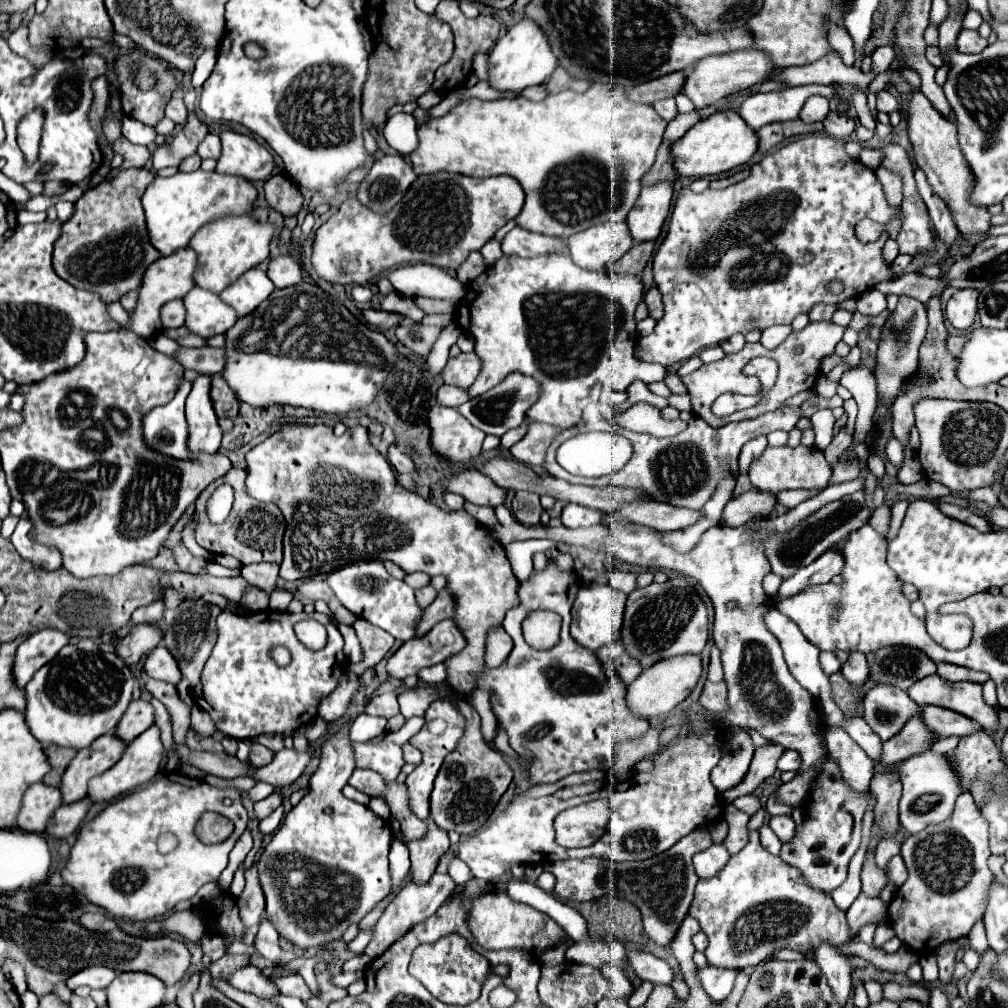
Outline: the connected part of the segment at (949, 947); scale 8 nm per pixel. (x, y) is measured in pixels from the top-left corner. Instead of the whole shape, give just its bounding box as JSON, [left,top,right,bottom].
[935,942,959,984]

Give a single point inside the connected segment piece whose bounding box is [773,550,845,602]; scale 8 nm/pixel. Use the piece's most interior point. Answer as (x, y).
(830, 563)

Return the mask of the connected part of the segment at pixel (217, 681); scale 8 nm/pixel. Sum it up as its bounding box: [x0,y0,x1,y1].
[195,610,347,740]

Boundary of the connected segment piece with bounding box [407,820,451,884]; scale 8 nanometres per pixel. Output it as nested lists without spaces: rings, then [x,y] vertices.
[[[427,820],[427,824],[427,836],[407,846],[411,858],[411,884],[425,884],[433,876],[439,858],[451,848],[447,834],[441,832],[431,820]]]

